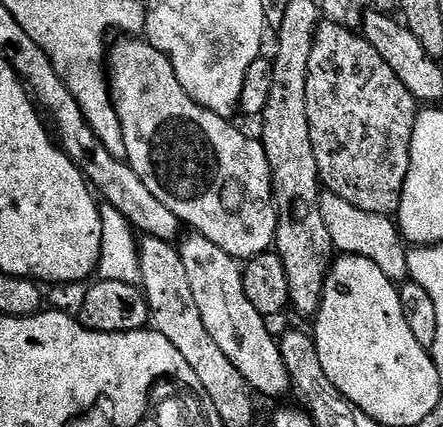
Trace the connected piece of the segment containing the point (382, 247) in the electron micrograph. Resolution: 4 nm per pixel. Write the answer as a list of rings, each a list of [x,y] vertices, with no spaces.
[[[329,193],[321,196],[318,204],[320,217],[324,217],[324,225],[328,225],[328,233],[334,242],[335,252],[342,255],[360,255],[368,257],[387,275],[394,284],[398,285],[409,276],[408,261],[406,260],[407,244],[398,230],[397,222],[389,215],[368,213],[364,209],[356,209],[344,197]]]

